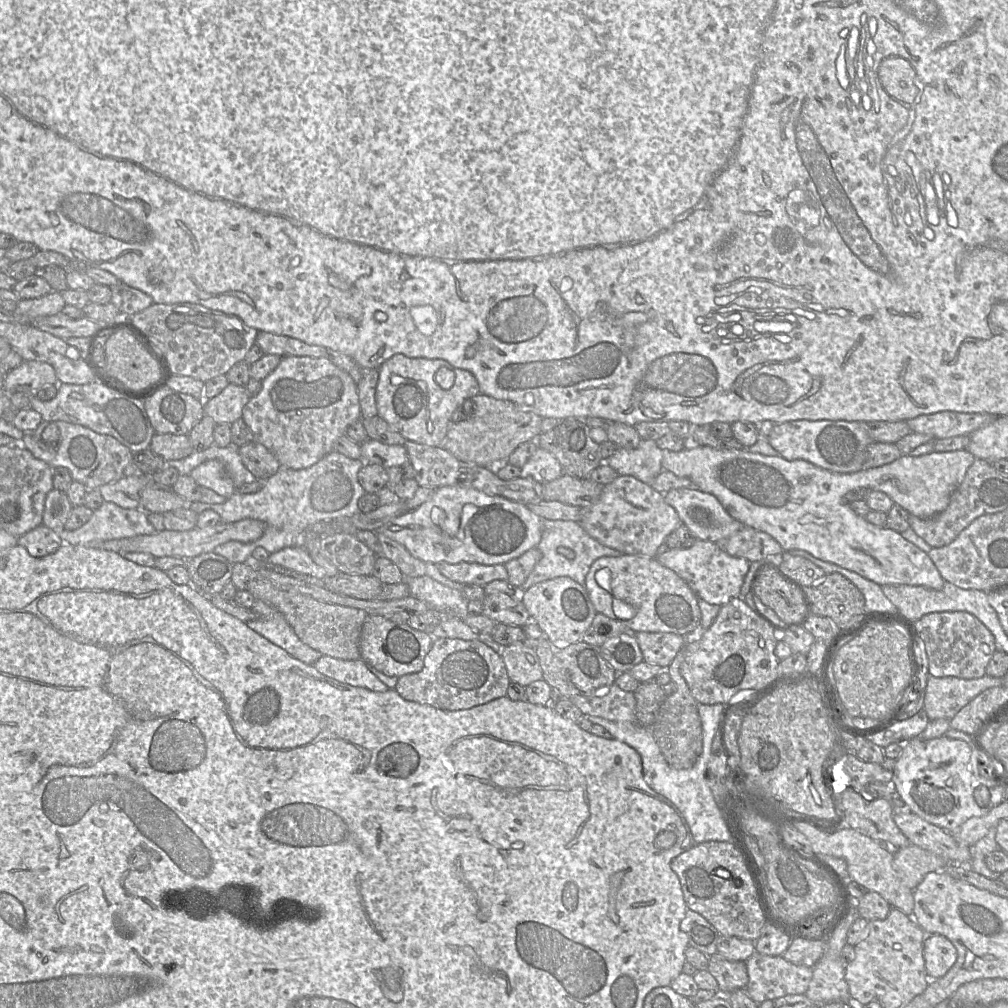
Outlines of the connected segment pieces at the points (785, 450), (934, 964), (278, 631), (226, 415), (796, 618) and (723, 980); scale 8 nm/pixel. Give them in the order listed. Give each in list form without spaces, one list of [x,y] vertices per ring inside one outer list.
[[[829,419],[776,423],[767,439],[779,455],[787,460],[805,460],[837,473],[863,470],[867,448],[874,442],[867,432],[867,422]]]
[[[926,934],[923,941],[926,974],[930,979],[943,977],[957,960],[953,943],[940,934]]]
[[[255,600],[251,609],[257,614],[257,618],[246,624],[292,657],[313,665],[322,656],[321,652],[300,640],[285,617],[275,608],[261,600]]]
[[[229,383],[221,393],[209,400],[204,400],[205,415],[210,416],[216,424],[232,424],[242,417],[244,407],[251,397],[246,387]]]
[[[772,563],[757,570],[752,593],[777,614],[783,626],[798,625],[810,615],[809,606],[798,588]]]
[[[715,953],[709,957],[707,970],[716,979],[718,989],[723,994],[744,989],[748,984],[748,972],[744,961],[731,961]]]

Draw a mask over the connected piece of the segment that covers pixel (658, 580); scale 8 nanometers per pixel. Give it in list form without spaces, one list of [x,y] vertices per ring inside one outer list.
[[[621,554],[596,559],[586,576],[585,589],[597,613],[622,623],[629,632],[694,634],[700,629],[701,611],[698,596],[674,571],[663,566],[657,557]]]

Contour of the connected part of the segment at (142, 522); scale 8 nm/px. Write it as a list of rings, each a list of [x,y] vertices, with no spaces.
[[[110,501],[93,511],[89,521],[75,530],[55,531],[65,544],[85,545],[91,541],[107,541],[151,535],[156,529],[142,508],[126,509]]]

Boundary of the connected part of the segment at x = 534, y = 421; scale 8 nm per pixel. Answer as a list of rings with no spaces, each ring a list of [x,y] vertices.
[[[479,393],[465,399],[454,411],[442,446],[457,459],[478,466],[496,468],[506,463],[521,443],[537,440],[542,417],[520,409],[513,402]]]

